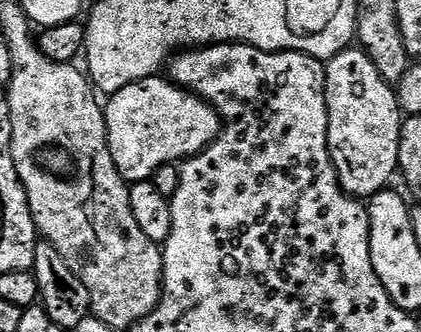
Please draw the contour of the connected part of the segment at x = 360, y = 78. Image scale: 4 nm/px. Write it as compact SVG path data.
M349 47L327 62L325 77L325 105L328 109L329 155L337 171L342 191L354 198L369 199L378 191L385 190L388 181L398 171L400 129L403 114L399 109L395 88L380 75L372 59L360 47Z

